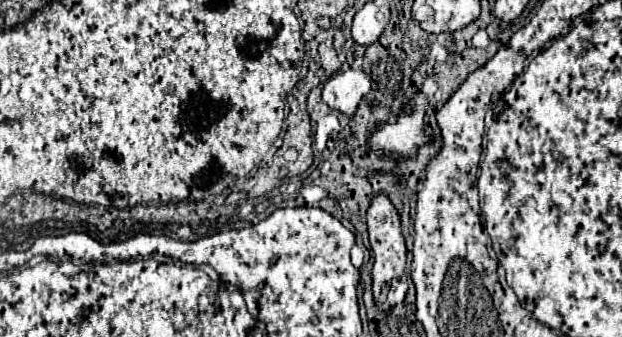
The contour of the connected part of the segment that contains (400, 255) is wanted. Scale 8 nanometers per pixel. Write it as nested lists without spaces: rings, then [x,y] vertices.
[[[387,196],[373,198],[373,202],[367,210],[367,226],[369,226],[369,242],[371,242],[373,252],[373,272],[371,272],[373,300],[379,310],[389,312],[393,306],[397,306],[405,300],[409,284],[407,284],[407,276],[405,276],[407,250],[405,250],[405,242],[403,242],[403,234],[401,234],[401,222],[399,222],[397,210],[393,208],[393,204],[389,202]]]

